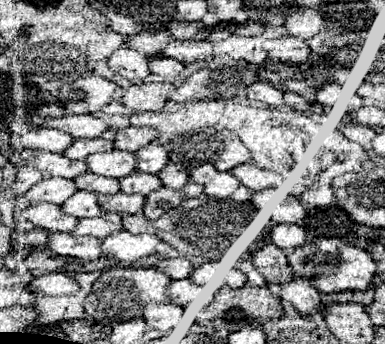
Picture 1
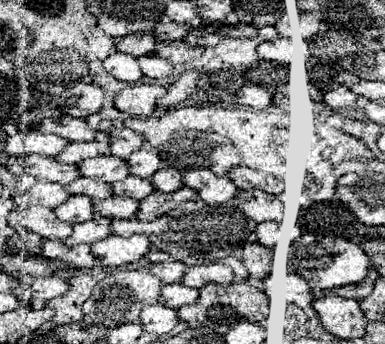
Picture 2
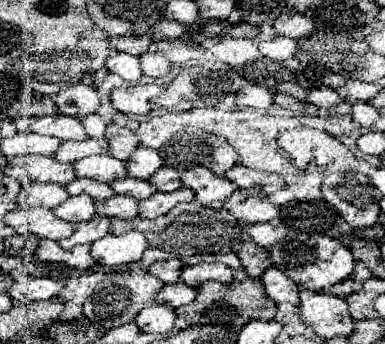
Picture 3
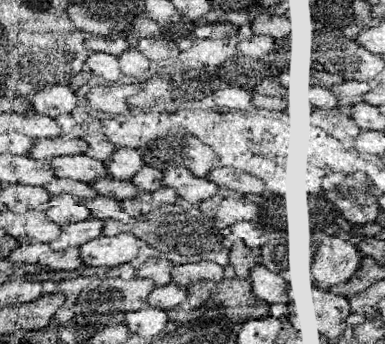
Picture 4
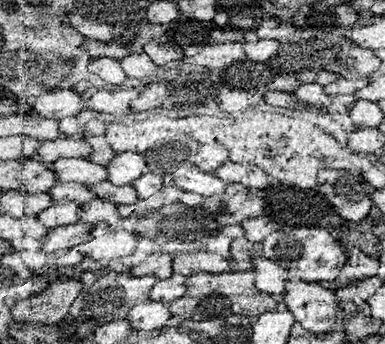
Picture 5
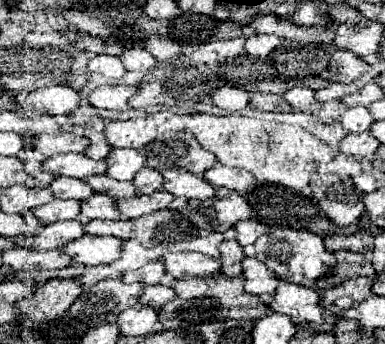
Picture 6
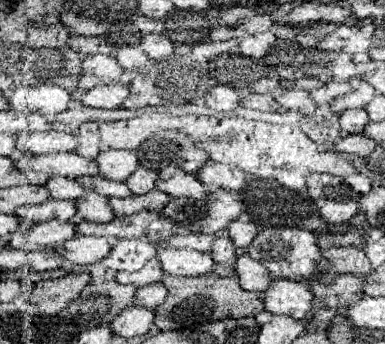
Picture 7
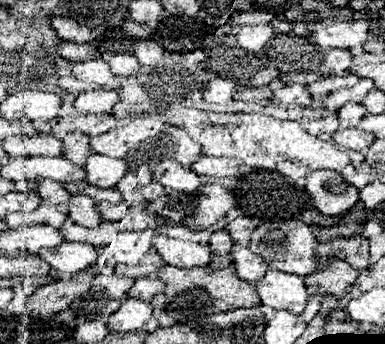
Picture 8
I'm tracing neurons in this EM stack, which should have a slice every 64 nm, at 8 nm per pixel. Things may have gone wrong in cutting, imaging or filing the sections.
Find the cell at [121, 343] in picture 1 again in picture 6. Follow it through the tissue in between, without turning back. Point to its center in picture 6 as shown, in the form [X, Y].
[106, 335]

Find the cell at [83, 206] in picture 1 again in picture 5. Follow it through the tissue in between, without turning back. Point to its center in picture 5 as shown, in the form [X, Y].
[63, 213]

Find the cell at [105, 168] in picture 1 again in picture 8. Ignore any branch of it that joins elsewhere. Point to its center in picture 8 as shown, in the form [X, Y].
[30, 168]

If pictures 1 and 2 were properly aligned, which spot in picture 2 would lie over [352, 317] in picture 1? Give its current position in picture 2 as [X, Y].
[351, 313]

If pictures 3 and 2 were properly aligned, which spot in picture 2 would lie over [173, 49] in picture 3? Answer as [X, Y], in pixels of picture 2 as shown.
[166, 49]

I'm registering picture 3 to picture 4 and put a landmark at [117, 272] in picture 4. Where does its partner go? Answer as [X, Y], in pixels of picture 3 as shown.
[119, 271]

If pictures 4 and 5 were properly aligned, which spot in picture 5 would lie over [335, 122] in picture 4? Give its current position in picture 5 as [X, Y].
[337, 119]

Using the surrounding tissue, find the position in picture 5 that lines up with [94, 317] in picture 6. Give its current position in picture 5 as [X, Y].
[99, 313]

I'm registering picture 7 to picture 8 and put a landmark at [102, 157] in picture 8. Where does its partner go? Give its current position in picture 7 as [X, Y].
[105, 151]

